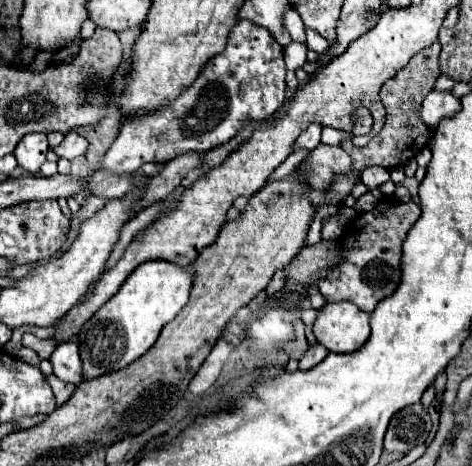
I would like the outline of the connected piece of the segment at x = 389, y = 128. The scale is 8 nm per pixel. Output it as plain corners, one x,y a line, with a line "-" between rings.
435,41
433,45
421,49
403,69
401,73
397,73
395,77
391,77
379,91
381,103
387,111
385,115
385,125
383,129
365,145
365,147
355,147
349,139
341,143
341,147
351,155
351,159
357,163
357,171
363,171
369,165
379,165
385,169
393,169
393,167
401,167
405,165
411,157
415,157
427,143
433,131
429,131
429,127
425,127
419,119
419,109
421,109
421,101
423,97
433,89
437,77
439,77
439,63
437,63
437,55
441,51
439,41

